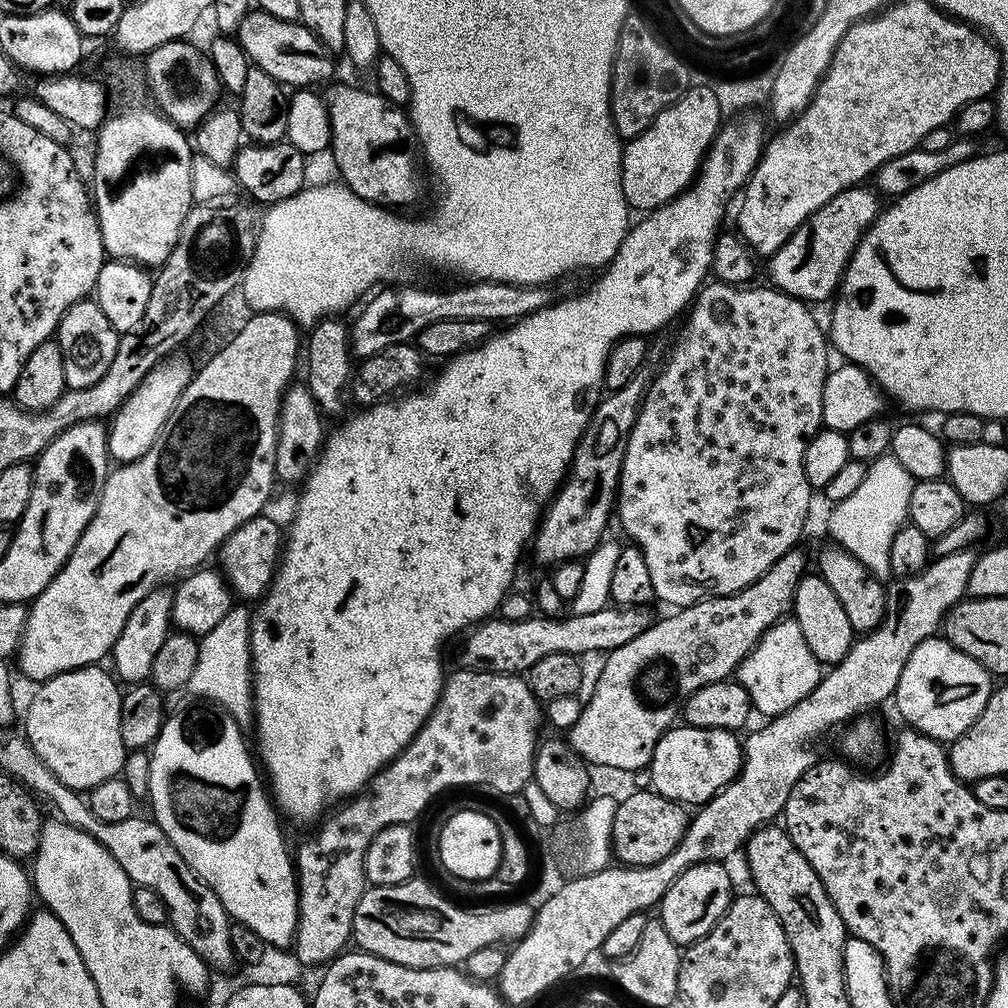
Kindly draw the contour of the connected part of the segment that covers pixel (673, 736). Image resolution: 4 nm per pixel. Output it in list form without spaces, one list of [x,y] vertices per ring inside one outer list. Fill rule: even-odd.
[[[673,726],[654,746],[650,765],[651,787],[660,796],[675,800],[678,804],[699,806],[712,799],[737,776],[741,763],[742,744],[736,732]]]

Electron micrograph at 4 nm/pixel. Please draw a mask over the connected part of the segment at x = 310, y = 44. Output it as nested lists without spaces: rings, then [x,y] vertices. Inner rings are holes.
[[[249,10],[242,18],[234,36],[249,61],[255,67],[266,70],[266,74],[270,74],[270,78],[274,78],[281,86],[293,84],[293,89],[304,90],[309,86],[320,86],[316,84],[323,85],[333,79],[333,53],[305,24],[295,20],[279,20],[272,14]]]

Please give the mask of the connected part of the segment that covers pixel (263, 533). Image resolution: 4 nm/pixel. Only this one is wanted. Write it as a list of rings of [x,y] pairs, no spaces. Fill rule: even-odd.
[[[261,514],[250,518],[234,534],[230,534],[220,545],[219,571],[228,582],[229,588],[237,597],[256,602],[263,597],[272,584],[272,577],[276,575],[277,567],[282,555],[282,528],[279,528],[268,514]]]

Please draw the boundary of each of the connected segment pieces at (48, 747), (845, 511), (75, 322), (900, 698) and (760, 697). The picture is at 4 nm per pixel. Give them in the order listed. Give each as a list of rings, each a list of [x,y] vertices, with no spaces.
[[[104,666],[75,668],[43,681],[36,695],[27,701],[28,713],[24,716],[23,735],[27,736],[38,758],[65,786],[81,794],[98,786],[98,782],[106,782],[124,771],[126,749],[122,742],[122,729],[118,726],[122,688],[117,677],[107,667],[105,668]]]
[[[885,454],[868,464],[868,473],[862,486],[858,486],[850,498],[835,501],[833,508],[836,509],[828,520],[831,539],[854,554],[862,566],[878,577],[884,578],[890,573],[890,542],[894,542],[894,534],[898,534],[908,520],[913,483],[914,479],[903,468],[900,459]]]
[[[85,298],[64,311],[64,317],[56,327],[55,343],[64,351],[62,370],[66,370],[66,385],[75,390],[96,384],[110,370],[110,362],[114,362],[114,354],[118,350],[120,336],[110,326],[110,318],[102,314],[95,299]]]
[[[935,635],[918,642],[918,646],[914,646],[914,654],[906,658],[902,678],[898,678],[894,693],[894,705],[905,725],[935,740],[951,742],[975,722],[978,714],[982,714],[993,690],[994,677],[991,672],[974,662],[974,658],[962,654],[962,650],[955,648],[948,640]]]
[[[785,618],[779,620],[770,630],[762,634],[762,638],[755,646],[747,658],[740,663],[736,669],[735,679],[744,687],[746,694],[752,699],[752,707],[757,713],[761,712],[764,718],[780,716],[786,710],[790,710],[802,698],[809,696],[814,690],[814,686],[822,675],[822,665],[814,658],[810,646],[806,646],[806,638],[802,638],[802,630],[798,626],[795,618]]]

